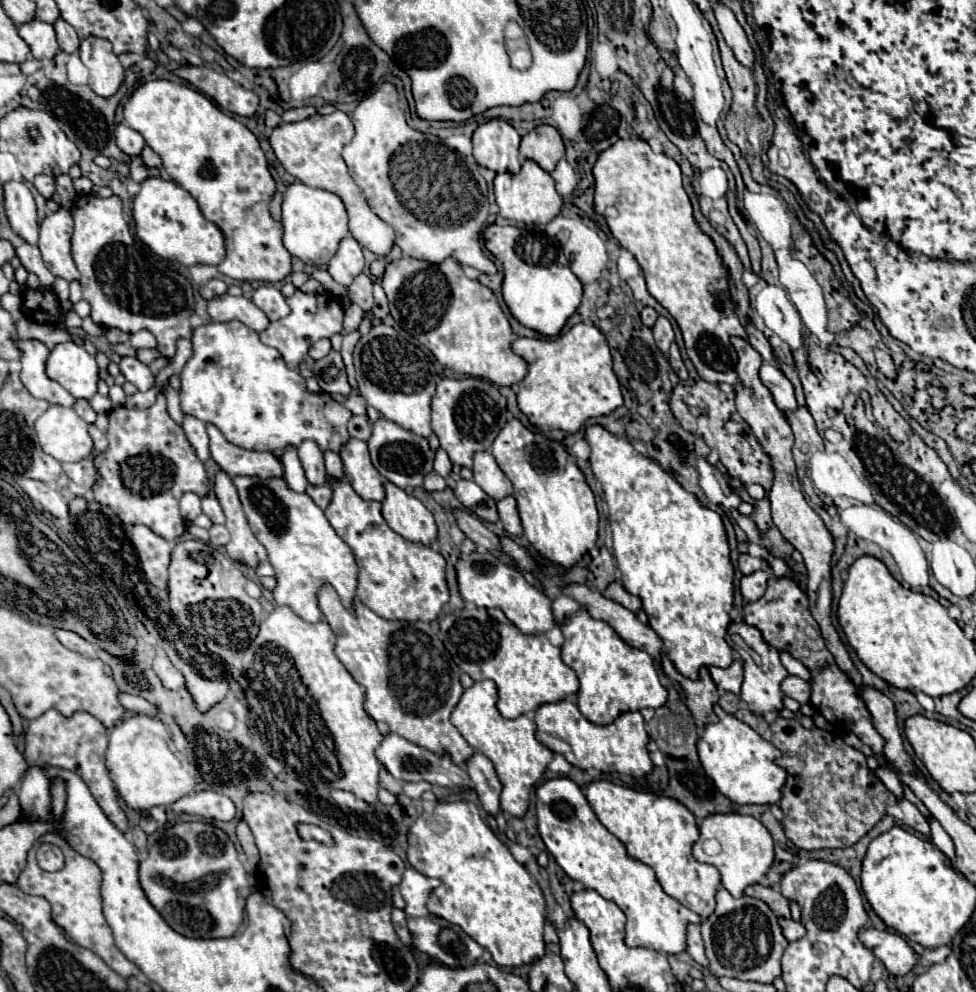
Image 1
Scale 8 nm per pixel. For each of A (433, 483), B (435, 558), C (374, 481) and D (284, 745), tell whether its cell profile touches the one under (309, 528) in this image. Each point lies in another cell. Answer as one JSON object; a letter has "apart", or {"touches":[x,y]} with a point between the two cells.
{"A":"apart","B":{"touches":[348,546]},"C":"apart","D":{"touches":[298,614]}}

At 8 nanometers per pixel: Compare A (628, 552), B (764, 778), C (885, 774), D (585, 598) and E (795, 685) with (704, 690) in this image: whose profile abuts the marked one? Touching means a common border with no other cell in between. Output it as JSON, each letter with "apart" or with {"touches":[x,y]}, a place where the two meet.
{"A":{"touches":[681,672]},"B":{"touches":[716,715]},"C":"apart","D":{"touches":[660,661]},"E":"apart"}

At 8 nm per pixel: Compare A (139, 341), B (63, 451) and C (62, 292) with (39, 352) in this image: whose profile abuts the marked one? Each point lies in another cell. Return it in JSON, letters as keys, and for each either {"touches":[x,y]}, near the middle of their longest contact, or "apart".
{"A":"apart","B":{"touches":[62,405]},"C":"apart"}

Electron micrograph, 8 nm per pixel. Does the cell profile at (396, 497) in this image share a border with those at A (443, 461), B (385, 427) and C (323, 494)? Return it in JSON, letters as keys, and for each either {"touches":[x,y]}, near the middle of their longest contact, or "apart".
{"A":"apart","B":{"touches":[395,484]},"C":"apart"}

